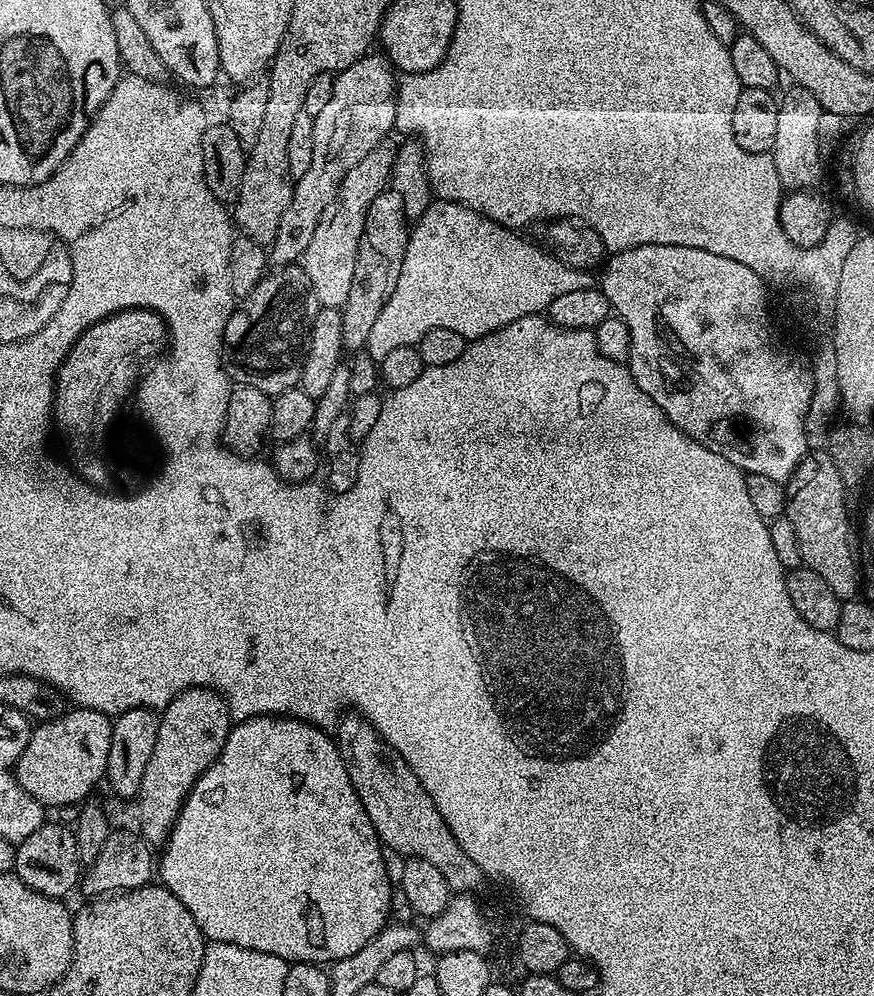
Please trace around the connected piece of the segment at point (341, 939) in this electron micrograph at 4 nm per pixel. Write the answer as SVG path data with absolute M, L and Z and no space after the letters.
M255 716L239 721L233 727L226 738L226 746L220 751L220 757L200 775L198 782L185 798L164 850L164 857L161 860L159 857L158 860L159 883L169 888L174 898L178 898L178 902L182 902L186 910L190 910L190 918L198 922L204 937L212 942L226 942L242 946L246 950L262 950L262 954L274 954L297 964L324 966L357 953L390 920L388 911L392 908L394 884L393 881L392 884L388 881L388 868L384 865L385 849L350 782L350 774L346 774L339 747L335 739L329 733L327 736L320 726L295 720L292 716Z

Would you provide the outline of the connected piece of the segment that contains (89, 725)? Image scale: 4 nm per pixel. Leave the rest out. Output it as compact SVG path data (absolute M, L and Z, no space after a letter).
M73 707L54 720L33 727L30 742L14 766L16 781L34 799L45 806L79 805L93 795L92 787L105 779L110 758L112 720L106 714L89 708Z

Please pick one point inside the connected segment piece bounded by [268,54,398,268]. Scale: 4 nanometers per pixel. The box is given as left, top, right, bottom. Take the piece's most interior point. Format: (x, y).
(361, 114)

